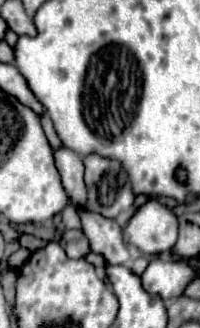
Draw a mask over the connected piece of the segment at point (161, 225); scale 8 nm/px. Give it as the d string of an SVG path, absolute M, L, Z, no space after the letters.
M156 199L144 203L124 227L128 243L138 247L144 255L164 253L174 247L178 237L178 219Z

